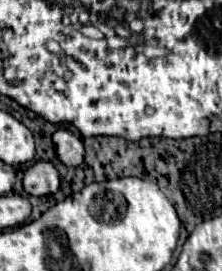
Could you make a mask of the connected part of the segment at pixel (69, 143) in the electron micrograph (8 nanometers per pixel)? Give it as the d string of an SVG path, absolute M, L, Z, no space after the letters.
M57 129L51 137L53 145L55 145L55 153L57 159L65 165L65 167L77 167L83 163L83 143L79 137L75 137L71 131L67 129Z

